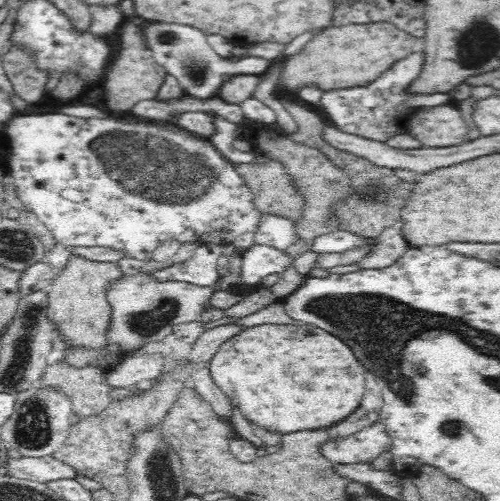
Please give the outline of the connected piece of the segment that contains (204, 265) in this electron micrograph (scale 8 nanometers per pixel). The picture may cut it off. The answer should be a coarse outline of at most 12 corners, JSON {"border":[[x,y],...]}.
{"border":[[216,244],[198,245],[184,263],[153,270],[157,282],[211,287],[220,277]]}

